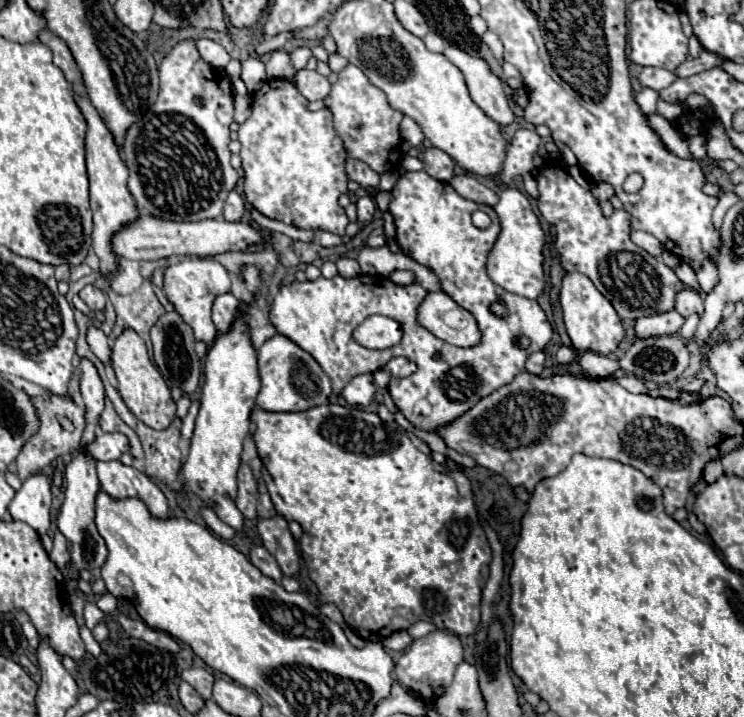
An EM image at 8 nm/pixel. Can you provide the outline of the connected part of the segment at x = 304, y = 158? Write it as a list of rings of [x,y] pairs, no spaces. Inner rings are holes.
[[[268,80],[254,94],[252,114],[240,126],[238,140],[242,144],[242,168],[246,172],[244,196],[254,210],[284,224],[294,224],[306,230],[328,230],[338,236],[344,236],[348,216],[338,204],[338,196],[348,190],[348,176],[344,172],[344,162],[348,154],[344,150],[342,140],[336,136],[332,112],[328,108],[312,112],[308,110],[308,100],[296,90],[290,80]]]

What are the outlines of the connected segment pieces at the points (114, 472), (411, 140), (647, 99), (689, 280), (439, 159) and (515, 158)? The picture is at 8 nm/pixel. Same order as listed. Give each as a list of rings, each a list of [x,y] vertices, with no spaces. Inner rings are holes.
[[[120,460],[112,462],[96,462],[100,486],[112,498],[140,498],[146,502],[148,510],[158,516],[168,516],[168,502],[164,492],[156,486],[156,482],[146,476],[144,470],[134,466],[126,466]]]
[[[408,116],[402,118],[400,136],[402,136],[402,142],[404,142],[406,146],[418,146],[418,144],[422,144],[422,140],[424,140],[424,132],[422,132],[420,126],[418,126],[412,118],[408,118]]]
[[[644,88],[642,92],[638,92],[636,94],[636,102],[638,102],[638,106],[642,108],[642,112],[644,114],[658,114],[656,112],[656,102],[658,102],[658,94],[654,92],[654,90],[650,90],[650,88]]]
[[[678,264],[678,266],[674,268],[674,272],[676,272],[676,276],[678,276],[678,278],[688,286],[688,288],[692,288],[692,290],[698,288],[696,272],[694,272],[690,266],[686,266],[686,264]]]
[[[432,146],[424,152],[424,170],[440,182],[450,182],[454,176],[454,160],[440,148]]]
[[[522,128],[516,132],[508,146],[508,156],[504,162],[504,174],[500,178],[500,184],[508,184],[514,176],[523,174],[525,192],[532,198],[539,196],[536,175],[538,169],[532,164],[534,152],[538,152],[542,138],[536,134],[536,130]]]

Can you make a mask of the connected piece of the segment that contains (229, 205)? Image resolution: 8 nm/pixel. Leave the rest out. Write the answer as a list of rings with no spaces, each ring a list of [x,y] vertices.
[[[232,190],[232,192],[228,194],[226,206],[224,206],[224,218],[226,218],[228,222],[238,222],[238,220],[244,216],[244,212],[246,212],[244,198],[242,198],[236,190]]]

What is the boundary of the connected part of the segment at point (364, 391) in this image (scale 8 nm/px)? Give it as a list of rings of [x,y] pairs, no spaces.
[[[362,374],[362,376],[352,378],[352,382],[342,390],[342,396],[348,404],[368,406],[374,400],[376,390],[378,390],[378,386],[374,382],[374,376],[372,374]]]

